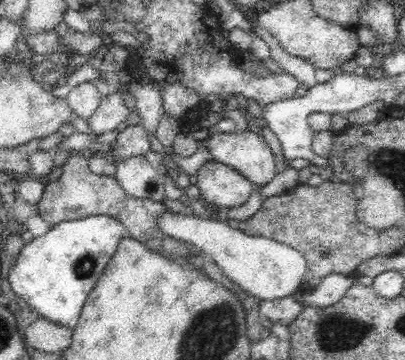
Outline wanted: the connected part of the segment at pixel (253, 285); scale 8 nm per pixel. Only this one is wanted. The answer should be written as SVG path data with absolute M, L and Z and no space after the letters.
M168 211L160 215L158 226L164 234L199 248L215 261L226 277L261 301L282 299L296 293L307 272L306 258L293 247L268 238L246 235L239 229L230 228L228 220L214 220L207 215L199 218L194 214L180 215Z

